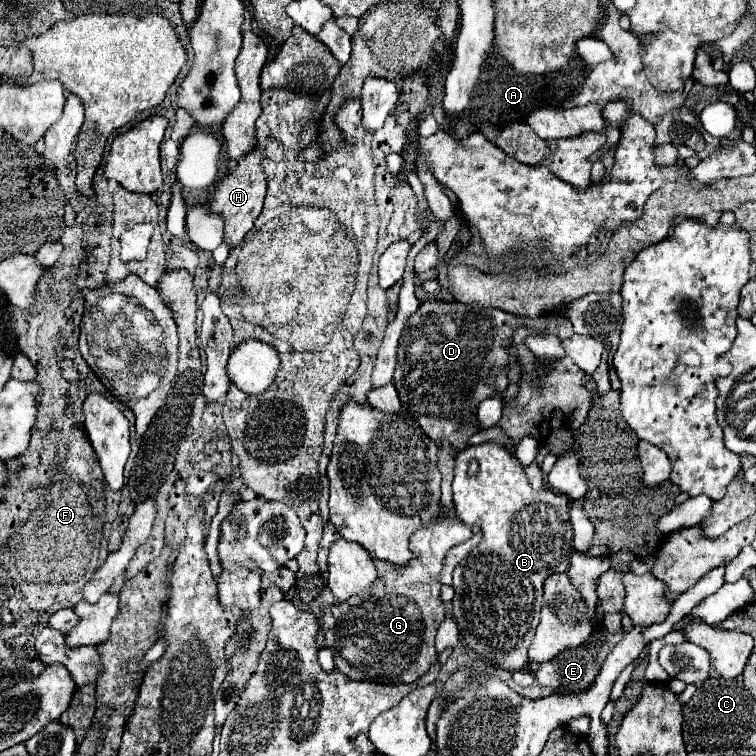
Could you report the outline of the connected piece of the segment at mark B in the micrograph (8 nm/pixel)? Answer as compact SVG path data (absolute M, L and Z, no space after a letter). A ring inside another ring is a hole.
M483 442L479 446L463 448L455 458L453 502L459 518L465 524L477 524L483 532L481 542L453 572L453 620L463 632L463 642L479 658L489 660L503 670L521 670L527 664L527 648L539 624L543 582L555 572L567 572L573 556L573 528L569 522L569 496L533 490L527 482L525 470L509 450L497 442ZM469 462L477 462L477 474L467 474Z

